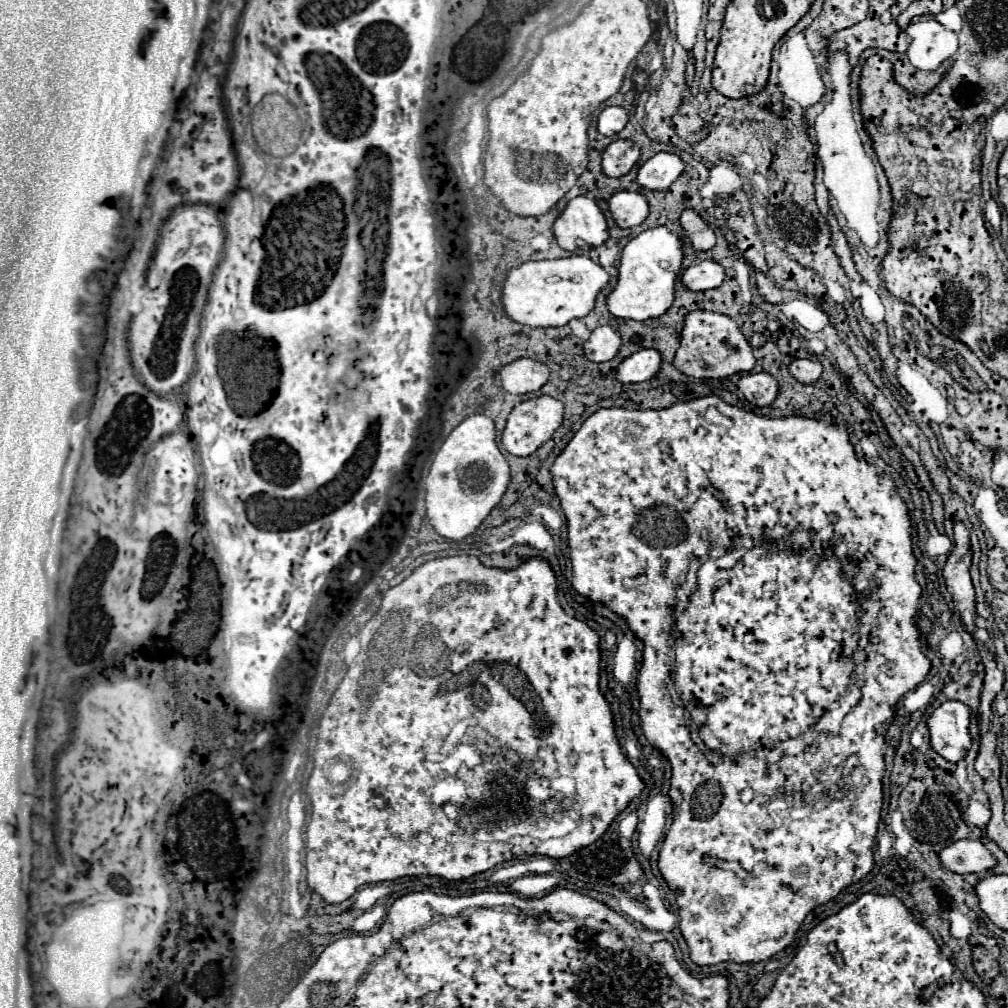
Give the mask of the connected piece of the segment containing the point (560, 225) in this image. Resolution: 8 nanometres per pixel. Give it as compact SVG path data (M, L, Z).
M582 195L568 201L564 211L554 221L552 231L558 245L572 253L580 245L598 247L608 239L606 219L600 207Z

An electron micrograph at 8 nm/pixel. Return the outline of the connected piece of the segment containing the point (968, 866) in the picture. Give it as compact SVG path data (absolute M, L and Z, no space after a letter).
M954 841L940 851L942 865L952 873L984 873L996 865L992 853L980 841Z

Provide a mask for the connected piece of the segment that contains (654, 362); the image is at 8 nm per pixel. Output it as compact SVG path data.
M640 349L626 357L616 367L616 379L620 383L640 383L652 379L660 369L660 353L656 349Z

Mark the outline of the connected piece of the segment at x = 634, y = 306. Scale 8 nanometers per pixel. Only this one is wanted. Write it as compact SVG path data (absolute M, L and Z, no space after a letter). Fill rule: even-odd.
M668 227L646 229L632 237L620 257L616 287L606 297L608 311L620 319L646 321L666 313L674 301L674 283L682 263L682 241Z

